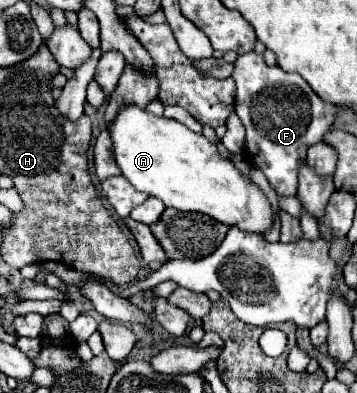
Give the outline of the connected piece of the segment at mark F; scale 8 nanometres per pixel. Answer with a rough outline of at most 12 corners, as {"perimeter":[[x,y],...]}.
{"perimeter":[[239,55],[247,161],[279,195],[341,107],[301,75]]}

